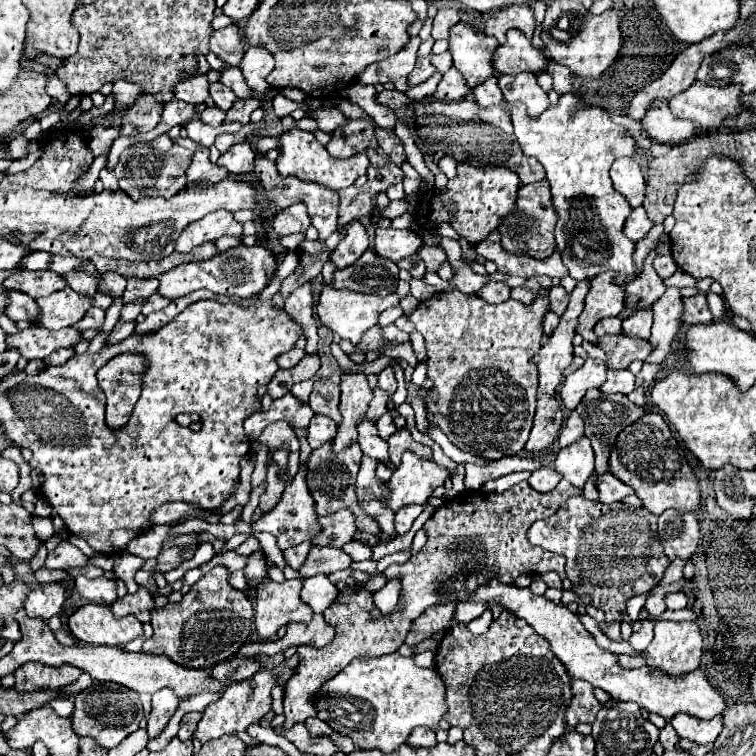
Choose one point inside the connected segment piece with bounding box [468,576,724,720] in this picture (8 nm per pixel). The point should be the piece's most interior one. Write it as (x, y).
(572, 644)

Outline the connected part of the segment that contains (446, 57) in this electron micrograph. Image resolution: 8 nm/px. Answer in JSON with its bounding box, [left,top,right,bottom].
[432,52,452,72]

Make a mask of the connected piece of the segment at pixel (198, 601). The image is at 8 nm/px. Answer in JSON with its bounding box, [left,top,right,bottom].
[142,566,254,668]

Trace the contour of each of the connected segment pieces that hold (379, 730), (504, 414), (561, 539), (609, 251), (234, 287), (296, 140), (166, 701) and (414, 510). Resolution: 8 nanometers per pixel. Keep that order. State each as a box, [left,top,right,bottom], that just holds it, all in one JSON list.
[[318,652,446,752],[410,276,550,460],[528,496,670,624],[506,94,636,280],[158,246,276,300],[276,128,368,190],[148,688,178,738],[396,504,424,534]]

